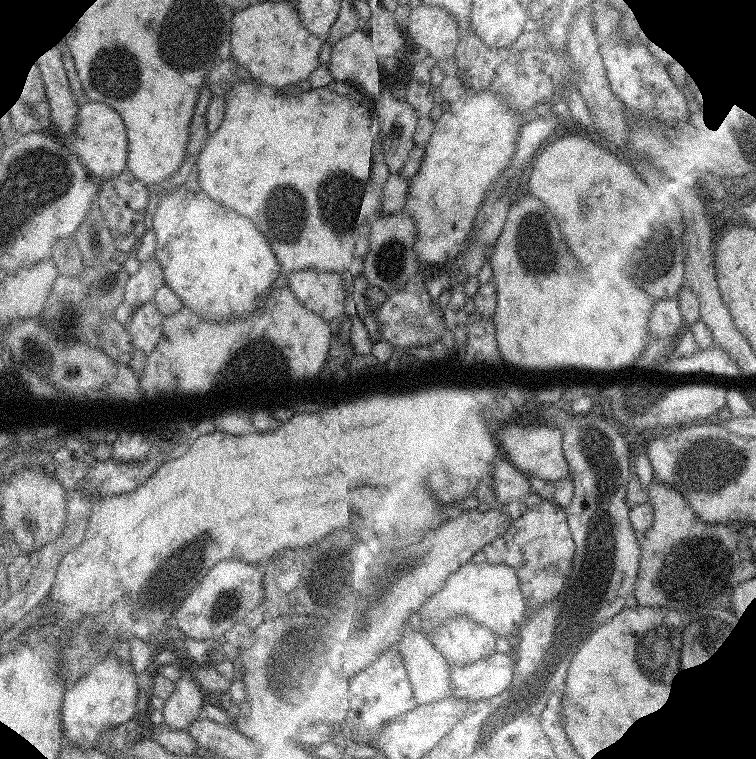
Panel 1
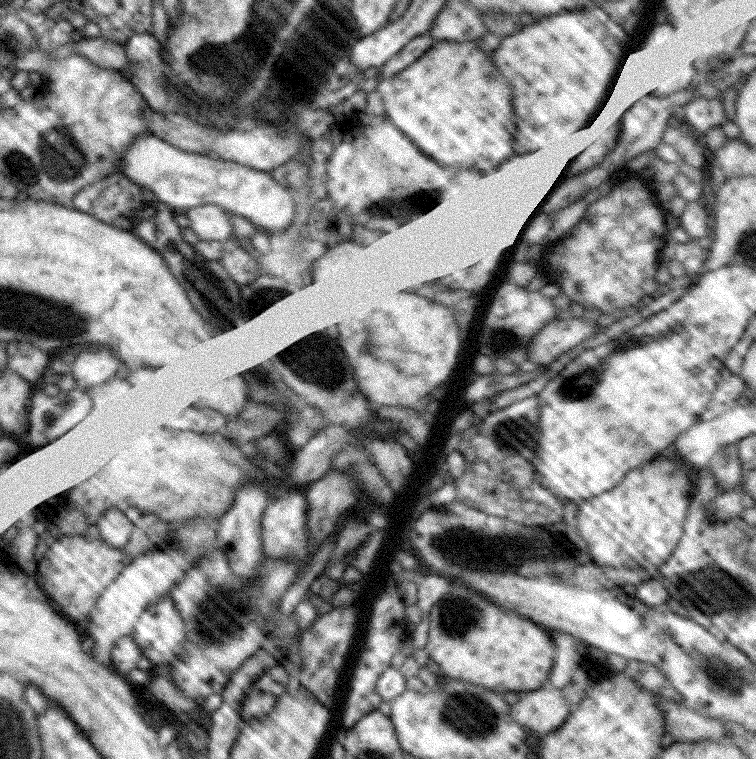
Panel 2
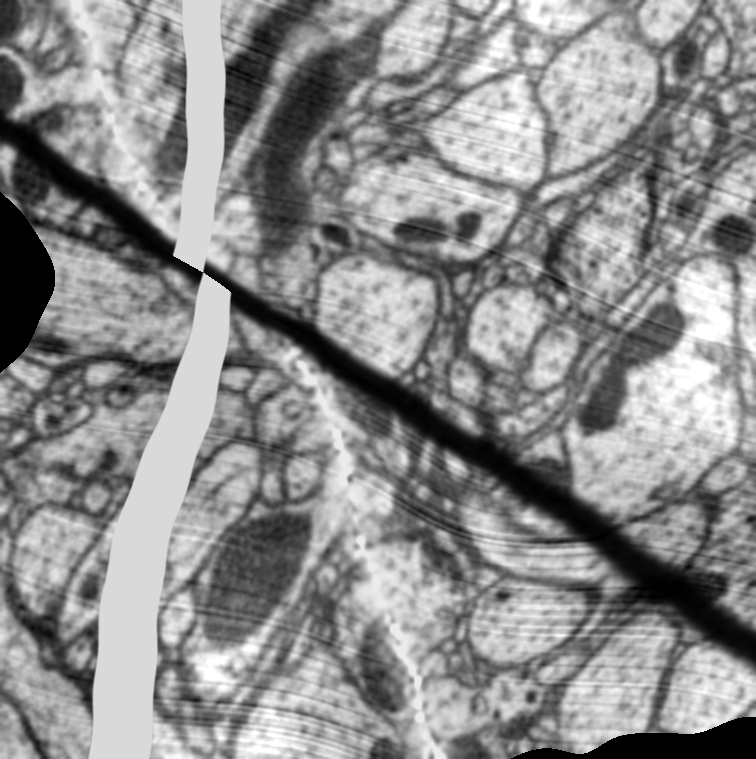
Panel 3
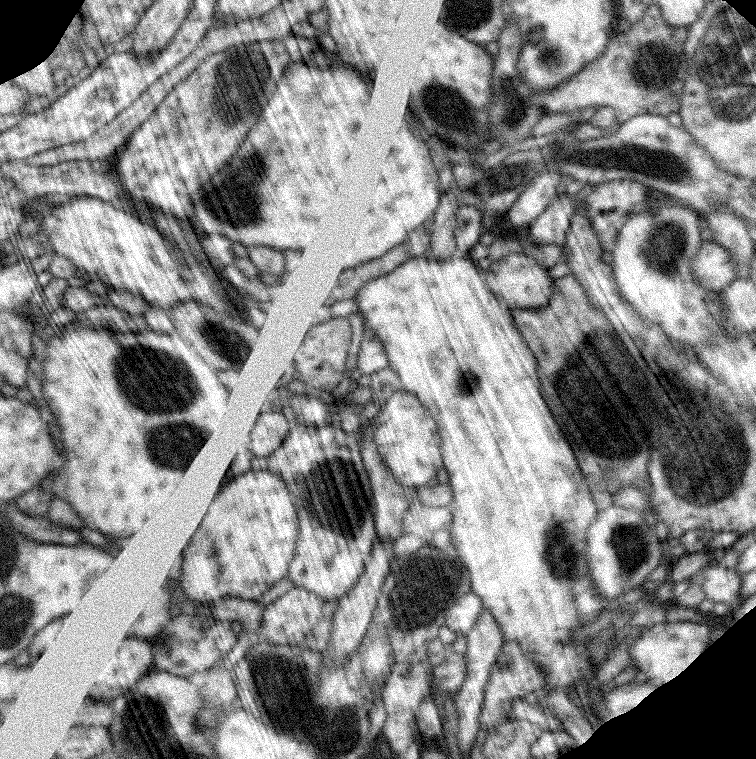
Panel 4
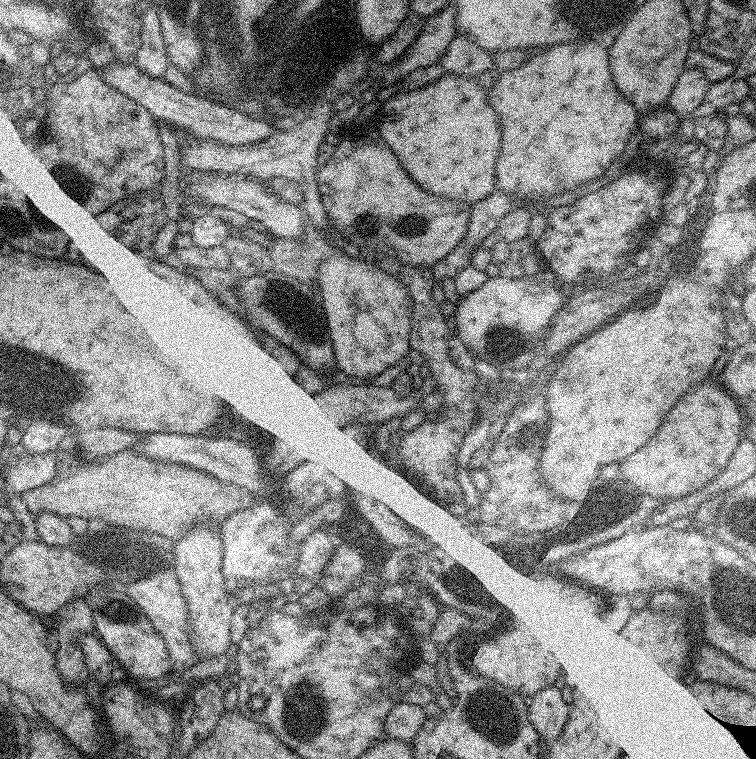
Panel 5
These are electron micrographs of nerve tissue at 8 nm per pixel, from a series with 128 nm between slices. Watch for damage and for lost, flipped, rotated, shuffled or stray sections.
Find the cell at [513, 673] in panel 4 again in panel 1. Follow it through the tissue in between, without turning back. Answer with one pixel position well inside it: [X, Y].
[35, 506]

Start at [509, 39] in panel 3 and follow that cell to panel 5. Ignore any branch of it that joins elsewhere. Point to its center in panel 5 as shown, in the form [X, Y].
[462, 58]

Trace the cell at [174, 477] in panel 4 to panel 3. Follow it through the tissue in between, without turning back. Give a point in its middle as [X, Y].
[600, 93]

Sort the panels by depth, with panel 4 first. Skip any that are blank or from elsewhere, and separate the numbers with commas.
4, 1, 5, 2, 3

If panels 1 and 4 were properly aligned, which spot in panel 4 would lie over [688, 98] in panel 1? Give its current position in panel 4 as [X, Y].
[99, 64]

